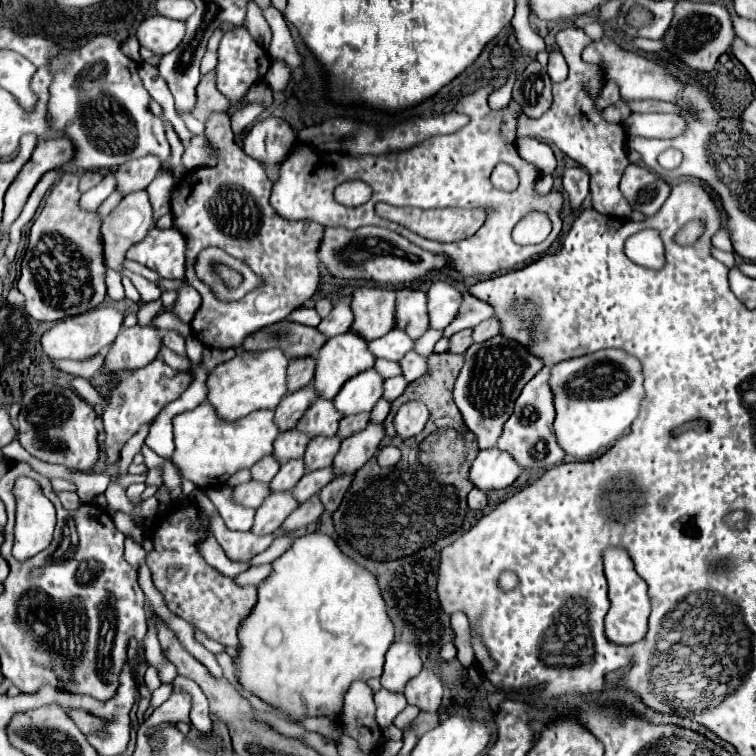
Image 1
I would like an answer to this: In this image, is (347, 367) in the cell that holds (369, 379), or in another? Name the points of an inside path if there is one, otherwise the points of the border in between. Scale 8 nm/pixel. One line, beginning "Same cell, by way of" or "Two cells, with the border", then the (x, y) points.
Two cells, with the border (333, 400), (342, 389), (344, 382), (353, 378), (356, 374), (374, 367)

